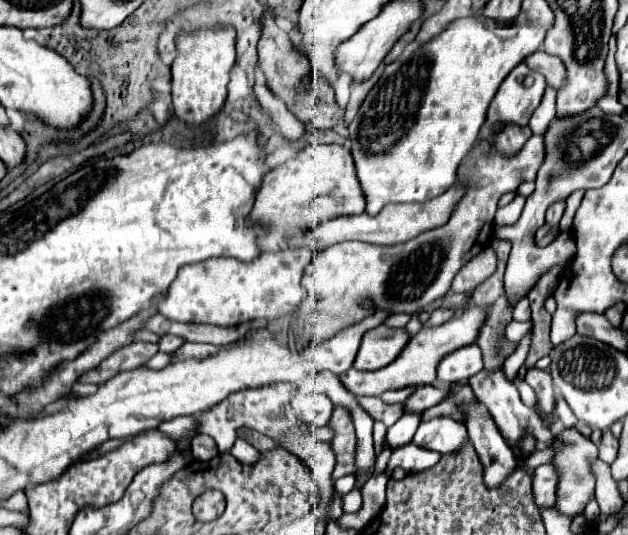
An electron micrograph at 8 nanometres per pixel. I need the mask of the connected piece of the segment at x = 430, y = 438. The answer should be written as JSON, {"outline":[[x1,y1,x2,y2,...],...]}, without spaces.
{"outline":[[442,415,442,417,434,417,430,421,422,421,412,443,444,455,444,453,452,453,452,451,460,449,460,445,466,439,468,439,466,427,460,421]]}

